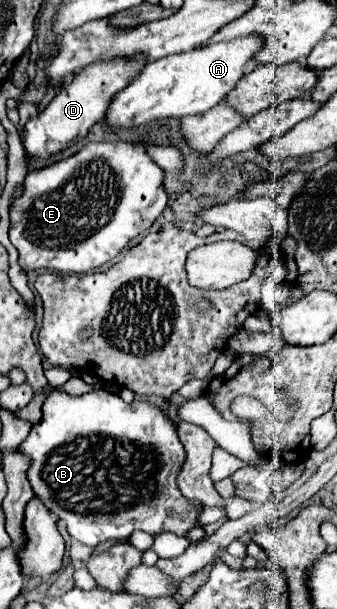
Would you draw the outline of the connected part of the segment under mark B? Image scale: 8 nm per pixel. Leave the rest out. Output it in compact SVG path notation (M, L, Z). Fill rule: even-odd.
M94 389L90 393L84 393L80 397L72 397L64 391L52 391L42 407L44 411L44 419L40 421L40 425L32 427L30 435L26 437L26 441L18 447L18 453L30 457L30 467L28 467L28 479L30 479L30 485L36 493L36 497L42 499L42 503L52 511L56 513L62 521L66 521L66 527L68 527L68 533L72 539L88 545L88 547L96 547L98 543L106 541L106 539L126 539L130 537L132 531L140 529L140 531L146 531L150 535L158 535L162 531L172 531L180 537L186 535L186 531L190 531L192 527L196 527L196 517L202 509L202 505L198 501L188 501L184 499L184 495L180 495L180 489L176 487L176 475L180 473L180 467L184 463L184 447L176 435L176 425L166 417L164 411L160 411L158 407L146 403L146 401L138 401L134 399L132 403L124 403L118 395L114 393L108 393L104 389Z

